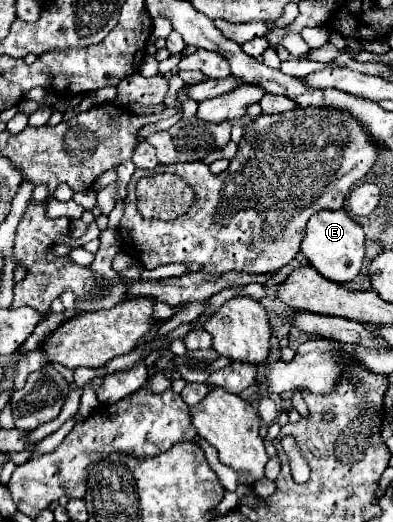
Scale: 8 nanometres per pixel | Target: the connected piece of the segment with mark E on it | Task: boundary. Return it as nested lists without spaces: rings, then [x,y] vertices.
[[[324,210],[308,220],[306,236],[300,250],[308,258],[310,266],[316,268],[326,280],[332,280],[336,284],[346,284],[352,282],[362,270],[364,256],[366,256],[366,240],[364,240],[362,226],[356,224],[346,214],[346,210],[334,210],[334,212]]]

